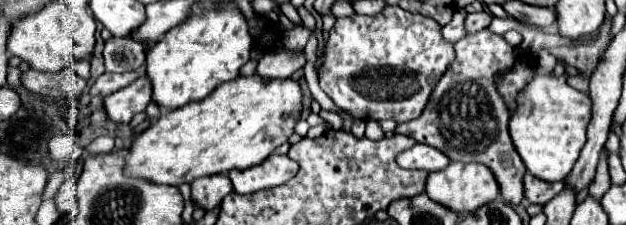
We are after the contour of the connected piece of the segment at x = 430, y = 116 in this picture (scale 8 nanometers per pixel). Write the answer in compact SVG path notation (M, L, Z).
M490 30L466 34L454 44L454 48L456 60L446 70L446 76L442 76L442 80L434 86L422 116L418 116L418 120L398 124L396 132L414 136L420 144L438 148L450 156L450 160L486 164L494 176L498 176L502 198L510 204L520 204L524 200L522 178L526 174L526 166L508 132L510 112L506 112L506 104L502 104L502 100L498 100L498 92L494 92L494 72L510 68L514 62L514 50L502 36Z

